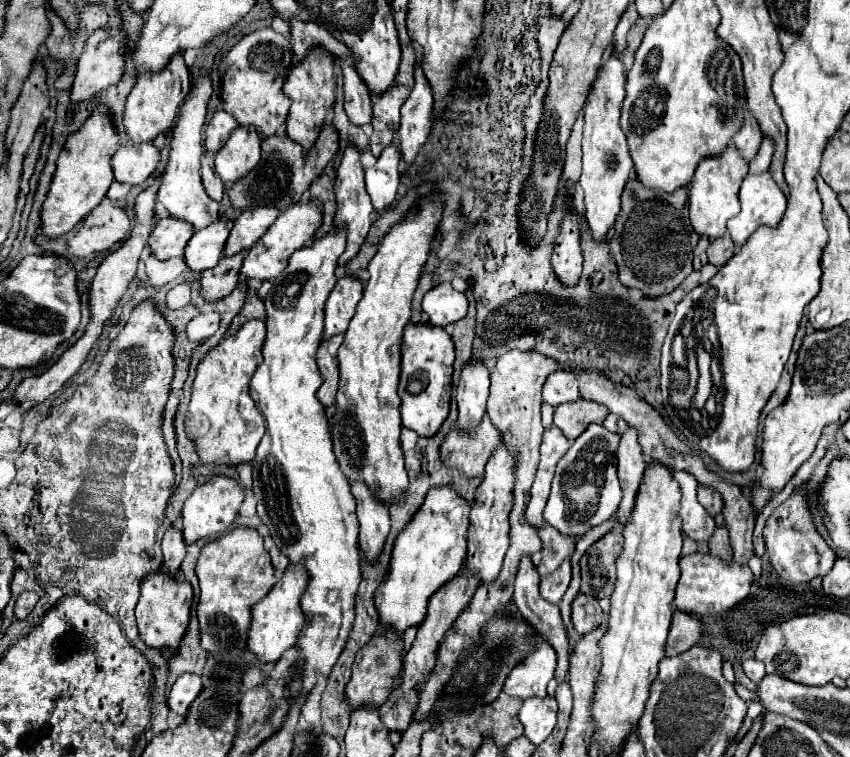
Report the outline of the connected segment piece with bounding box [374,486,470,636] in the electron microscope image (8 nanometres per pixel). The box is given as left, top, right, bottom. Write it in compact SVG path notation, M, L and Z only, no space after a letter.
M448 486L428 492L420 510L398 534L390 558L390 572L374 594L376 610L380 614L380 630L390 630L402 636L408 628L422 624L430 596L448 582L448 578L454 578L466 562L468 514L470 508L466 500L454 490L448 490Z

